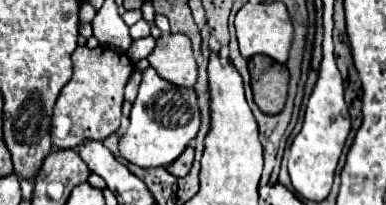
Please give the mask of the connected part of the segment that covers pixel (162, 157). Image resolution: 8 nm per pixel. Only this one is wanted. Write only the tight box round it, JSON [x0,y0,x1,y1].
[120,67,200,167]

